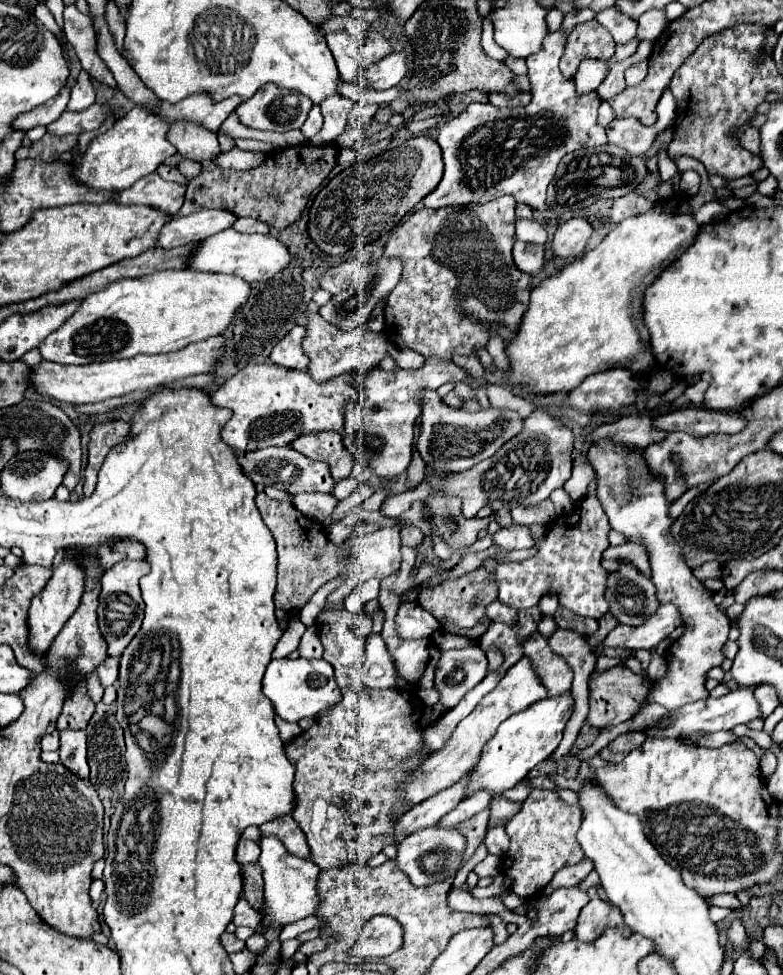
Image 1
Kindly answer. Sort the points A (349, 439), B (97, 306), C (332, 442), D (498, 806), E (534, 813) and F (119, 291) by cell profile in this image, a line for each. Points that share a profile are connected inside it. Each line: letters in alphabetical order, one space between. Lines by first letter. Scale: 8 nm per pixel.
A
B F
C
D
E

